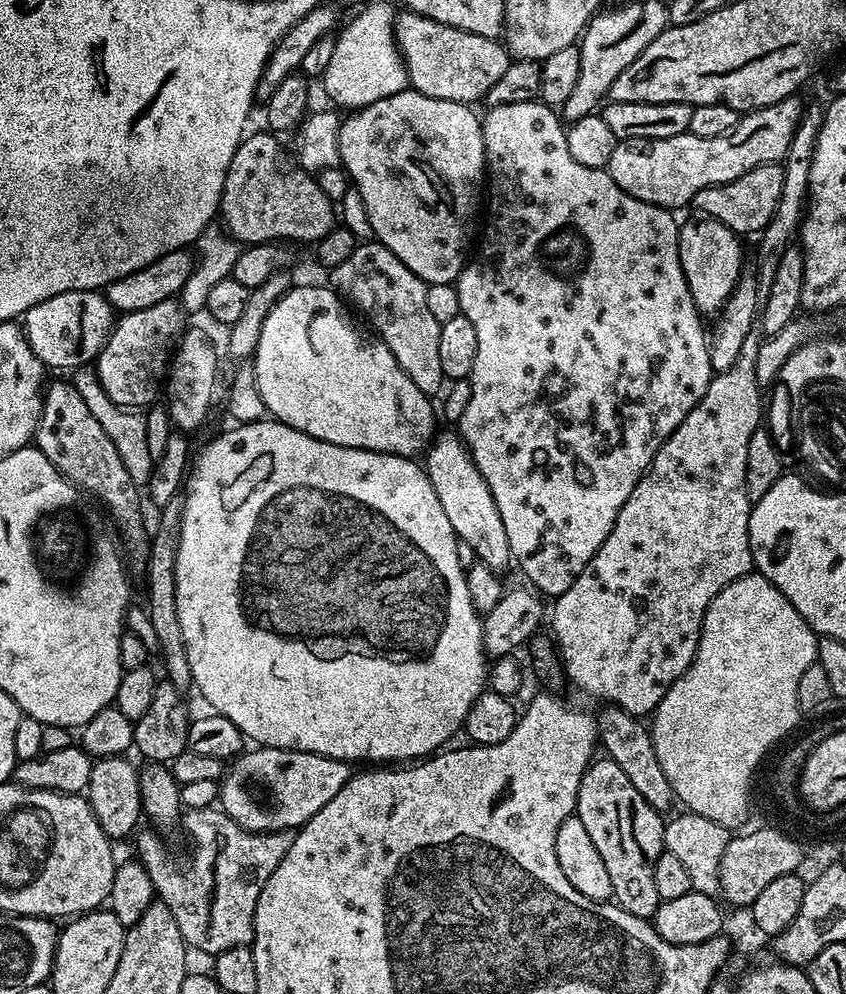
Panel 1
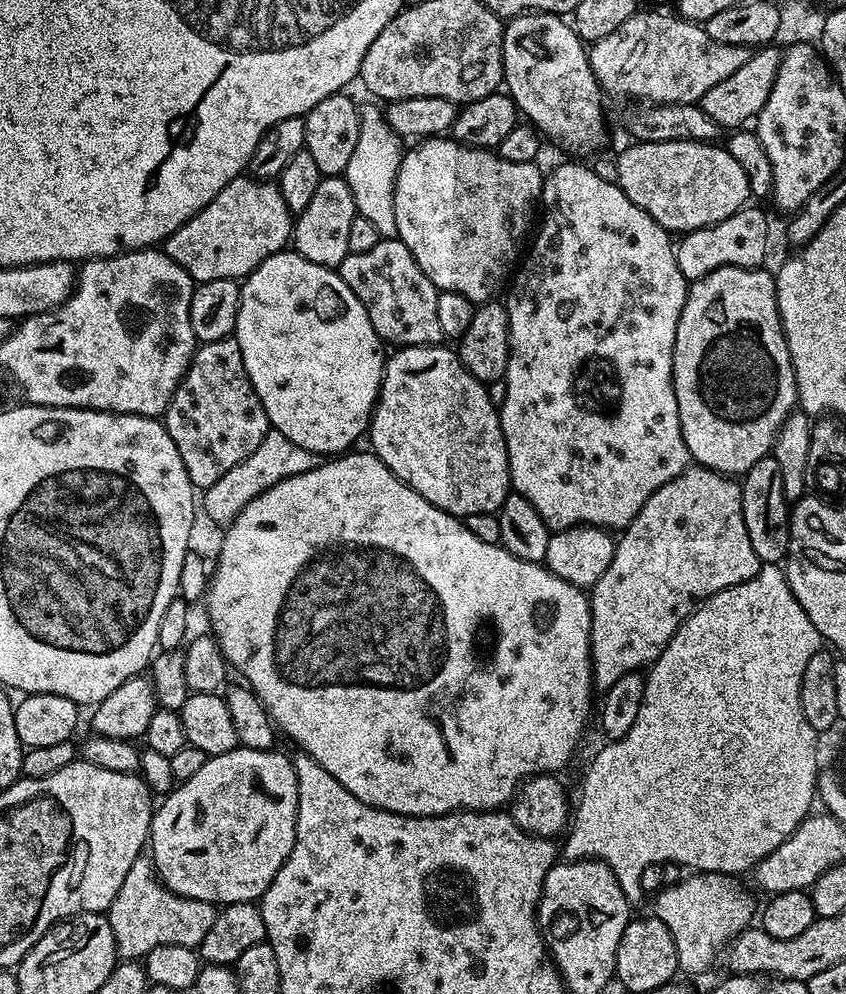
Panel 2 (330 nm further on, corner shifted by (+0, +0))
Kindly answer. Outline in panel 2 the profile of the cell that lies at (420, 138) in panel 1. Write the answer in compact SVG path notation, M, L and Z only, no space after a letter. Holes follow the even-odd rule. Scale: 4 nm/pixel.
M447 135L429 136L419 142L413 143L412 148L403 153L400 157L400 165L398 166L398 174L394 182L393 192L393 208L394 219L397 223L396 236L410 250L410 254L414 254L414 258L418 262L420 269L428 275L430 282L434 282L437 289L441 292L457 292L466 298L470 298L474 302L488 302L493 299L492 296L500 288L500 283L504 279L509 279L510 273L513 271L514 263L512 260L519 261L522 256L522 248L520 252L520 243L529 235L528 223L533 223L534 212L532 216L532 200L533 204L539 201L540 190L544 187L544 176L540 172L539 163L536 162L506 162L504 158L495 151L486 148L472 148L468 144L459 144Z

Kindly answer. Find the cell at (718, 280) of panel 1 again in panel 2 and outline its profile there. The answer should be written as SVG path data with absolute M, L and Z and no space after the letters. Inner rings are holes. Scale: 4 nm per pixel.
M722 266L691 281L674 338L672 385L688 455L699 467L733 478L743 477L756 462L771 453L780 427L798 404L792 355L778 310L776 278L766 269Z

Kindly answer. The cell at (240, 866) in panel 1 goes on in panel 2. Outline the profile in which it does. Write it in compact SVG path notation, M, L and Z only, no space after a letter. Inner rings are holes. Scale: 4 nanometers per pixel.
M141 854L134 866L130 866L126 882L118 886L118 894L114 894L114 902L110 902L106 915L110 930L114 930L117 957L136 962L150 954L154 946L196 948L206 938L210 926L214 926L217 911L217 905L171 892L156 875L156 865Z

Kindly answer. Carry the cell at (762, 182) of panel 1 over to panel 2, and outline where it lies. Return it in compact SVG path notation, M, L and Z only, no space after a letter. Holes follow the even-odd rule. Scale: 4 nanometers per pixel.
M739 208L730 218L714 222L702 230L685 232L675 245L676 261L687 280L694 281L722 266L759 268L768 256L768 216L760 208Z

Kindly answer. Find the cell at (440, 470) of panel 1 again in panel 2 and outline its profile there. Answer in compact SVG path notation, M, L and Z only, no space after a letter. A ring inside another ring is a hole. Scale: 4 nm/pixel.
M445 346L397 347L387 357L380 396L370 421L371 451L398 477L409 484L426 502L451 516L463 518L470 514L499 511L510 494L509 460L501 430L499 409L489 400L488 389L474 374L464 369L459 355Z

